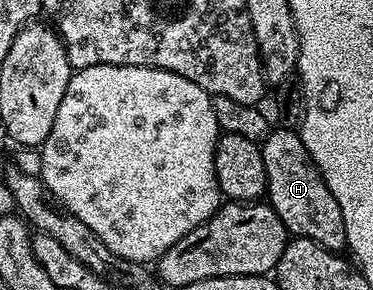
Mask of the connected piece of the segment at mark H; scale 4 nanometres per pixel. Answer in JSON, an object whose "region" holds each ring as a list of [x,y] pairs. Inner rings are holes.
{"region":[[[275,126],[261,141],[265,174],[267,175],[266,203],[281,218],[292,237],[300,236],[306,240],[317,242],[331,252],[342,253],[347,248],[345,234],[345,217],[341,214],[341,206],[337,206],[337,198],[325,186],[323,175],[311,161],[309,150],[305,150],[305,142],[294,128]]]}

